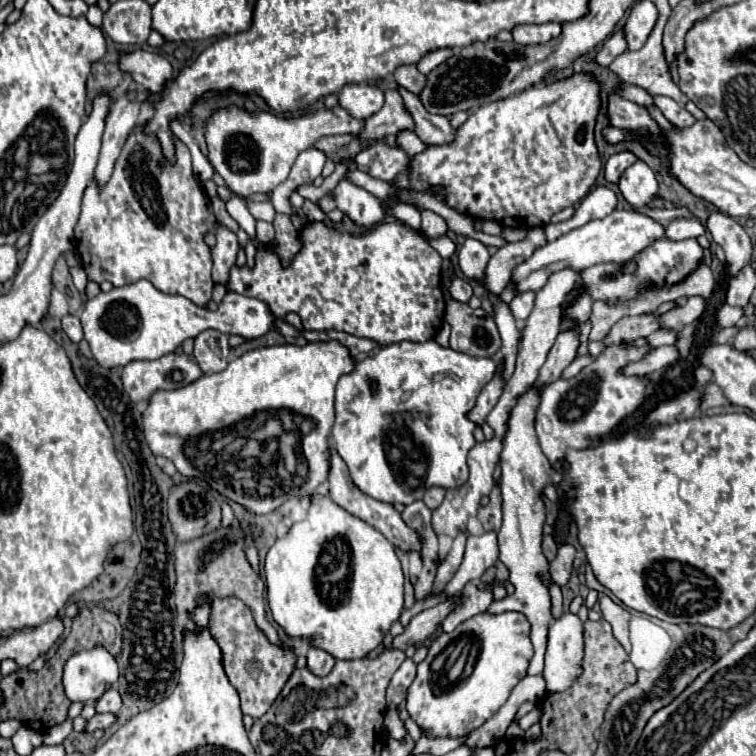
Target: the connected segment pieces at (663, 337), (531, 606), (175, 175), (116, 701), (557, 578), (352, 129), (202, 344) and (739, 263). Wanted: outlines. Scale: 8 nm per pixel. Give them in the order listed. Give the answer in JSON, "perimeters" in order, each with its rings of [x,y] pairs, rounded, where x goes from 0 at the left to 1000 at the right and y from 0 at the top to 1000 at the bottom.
{"perimeters":[[[[870,437],[860,442],[857,455],[860,458],[878,458],[878,455],[894,455],[897,452],[897,439],[894,437]]],[[[701,511],[693,521],[683,526],[683,534],[675,540],[669,556],[669,574],[664,579],[664,601],[661,601],[661,648],[667,659],[667,693],[659,704],[659,722],[661,722],[661,741],[675,754],[675,770],[680,772],[683,783],[661,794],[661,812],[664,810],[690,810],[704,825],[704,854],[706,868],[698,881],[698,892],[714,892],[720,884],[720,862],[722,862],[722,839],[725,825],[730,823],[728,812],[728,786],[725,778],[714,767],[714,757],[725,765],[725,741],[717,733],[717,696],[720,696],[720,664],[717,664],[717,646],[722,640],[738,640],[743,630],[730,622],[725,606],[720,603],[712,577],[706,569],[706,550],[714,534],[717,513]]],[[[180,164],[151,217],[151,228],[140,243],[122,238],[108,262],[108,283],[98,302],[101,331],[108,341],[108,352],[116,370],[132,376],[143,370],[148,378],[175,376],[180,370],[198,370],[212,386],[233,389],[254,397],[259,405],[270,405],[280,392],[280,333],[270,320],[270,312],[283,304],[286,286],[278,272],[278,262],[270,254],[262,233],[254,228],[251,201],[243,188],[228,180],[233,193],[233,214],[225,214],[214,204],[214,193],[206,177],[190,175],[188,164]]],[[[146,910],[146,913],[140,913],[138,921],[127,929],[127,942],[148,942],[148,944],[153,944],[153,942],[159,939],[159,931],[161,931],[159,918],[153,915],[153,910]]],[[[746,720],[738,725],[735,738],[728,746],[728,767],[730,772],[738,772],[741,778],[751,772],[757,759],[757,743],[759,743],[759,722]]],[[[296,140],[283,146],[280,153],[272,156],[270,164],[270,183],[272,183],[272,193],[275,193],[275,212],[283,220],[283,225],[296,235],[299,246],[317,259],[331,259],[339,254],[357,254],[362,251],[368,243],[373,243],[381,230],[386,217],[392,214],[394,204],[413,196],[418,185],[423,185],[426,180],[439,180],[439,177],[466,177],[466,180],[476,180],[476,175],[481,172],[481,159],[474,159],[468,153],[463,153],[452,140],[444,143],[423,143],[423,146],[413,146],[397,153],[370,153],[362,148],[347,148],[347,146],[336,146],[328,148],[325,143],[317,140]]],[[[270,437],[257,447],[257,474],[262,476],[270,495],[296,489],[304,479],[302,444],[286,437]]],[[[944,280],[937,288],[934,302],[942,310],[942,317],[952,323],[955,331],[960,333],[960,352],[963,352],[966,365],[974,365],[984,352],[992,349],[995,320],[987,304],[974,291],[968,291],[960,283]]]]}

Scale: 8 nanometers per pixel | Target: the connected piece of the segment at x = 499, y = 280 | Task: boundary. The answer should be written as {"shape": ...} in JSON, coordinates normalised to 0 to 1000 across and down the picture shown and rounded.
{"shape":[[[701,302],[693,317],[672,320],[669,325],[659,328],[646,347],[640,378],[648,386],[661,389],[667,378],[675,373],[680,354],[698,344],[698,339],[704,339],[704,333],[709,333],[709,328],[717,328],[722,320],[725,317],[720,302]]]}

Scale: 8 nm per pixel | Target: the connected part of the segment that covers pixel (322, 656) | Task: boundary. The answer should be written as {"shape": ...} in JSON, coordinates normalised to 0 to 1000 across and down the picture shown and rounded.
{"shape":[[[413,854],[407,857],[405,870],[407,870],[407,886],[423,897],[434,894],[434,889],[439,886],[439,881],[444,876],[444,873],[439,873],[439,868],[434,868],[434,862],[423,862],[421,857],[413,857]]]}

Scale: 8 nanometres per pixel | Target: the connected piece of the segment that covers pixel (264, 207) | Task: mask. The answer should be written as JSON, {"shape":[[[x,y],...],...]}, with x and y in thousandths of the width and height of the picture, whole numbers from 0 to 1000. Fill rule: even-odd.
{"shape":[[[328,267],[328,278],[339,291],[349,291],[349,294],[362,294],[362,275],[357,267]]]}

